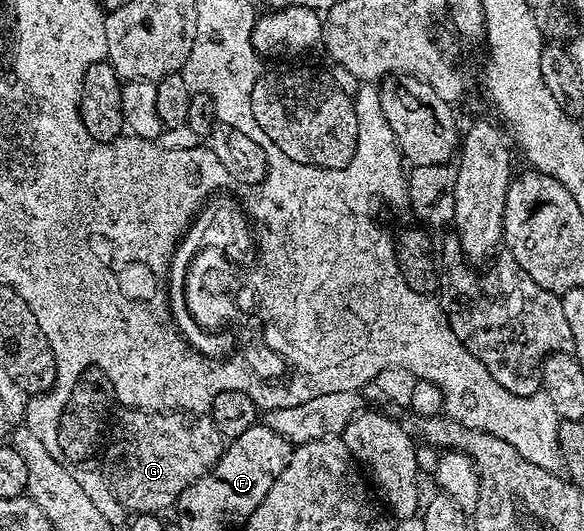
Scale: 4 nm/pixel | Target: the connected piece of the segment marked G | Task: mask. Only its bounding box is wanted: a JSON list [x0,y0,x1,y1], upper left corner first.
[104,410,227,514]

